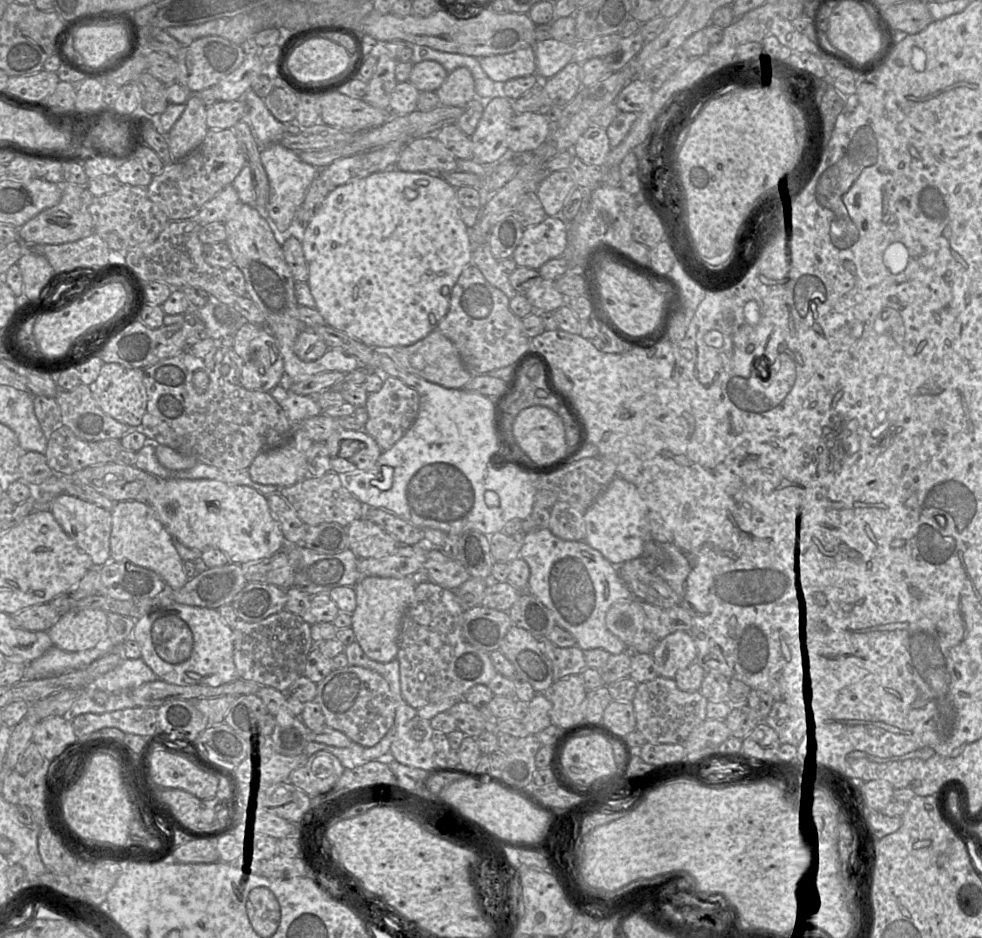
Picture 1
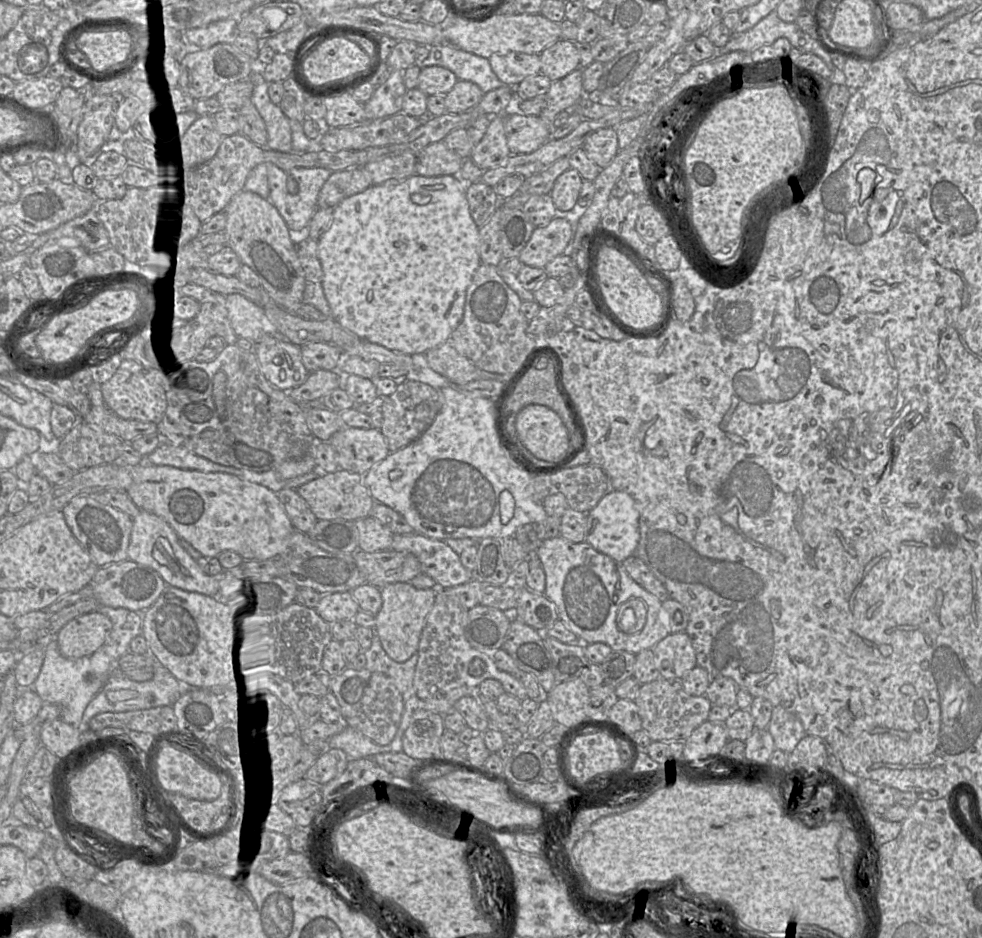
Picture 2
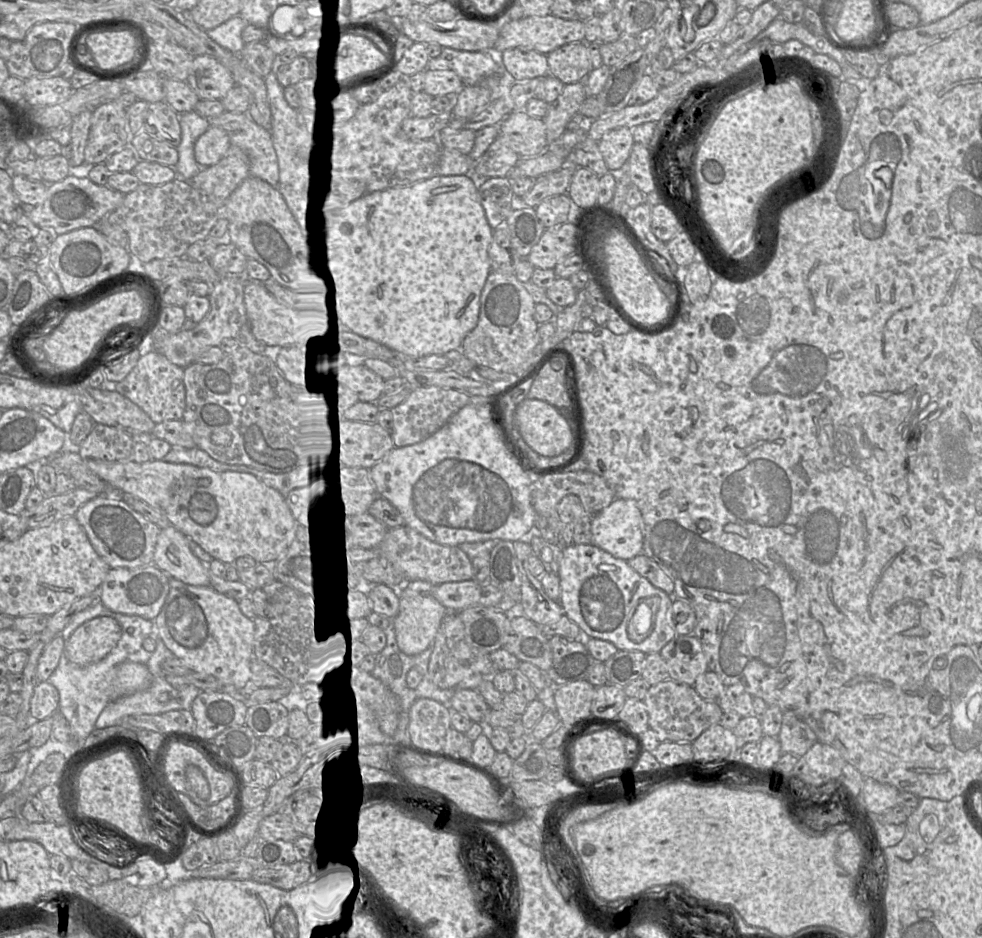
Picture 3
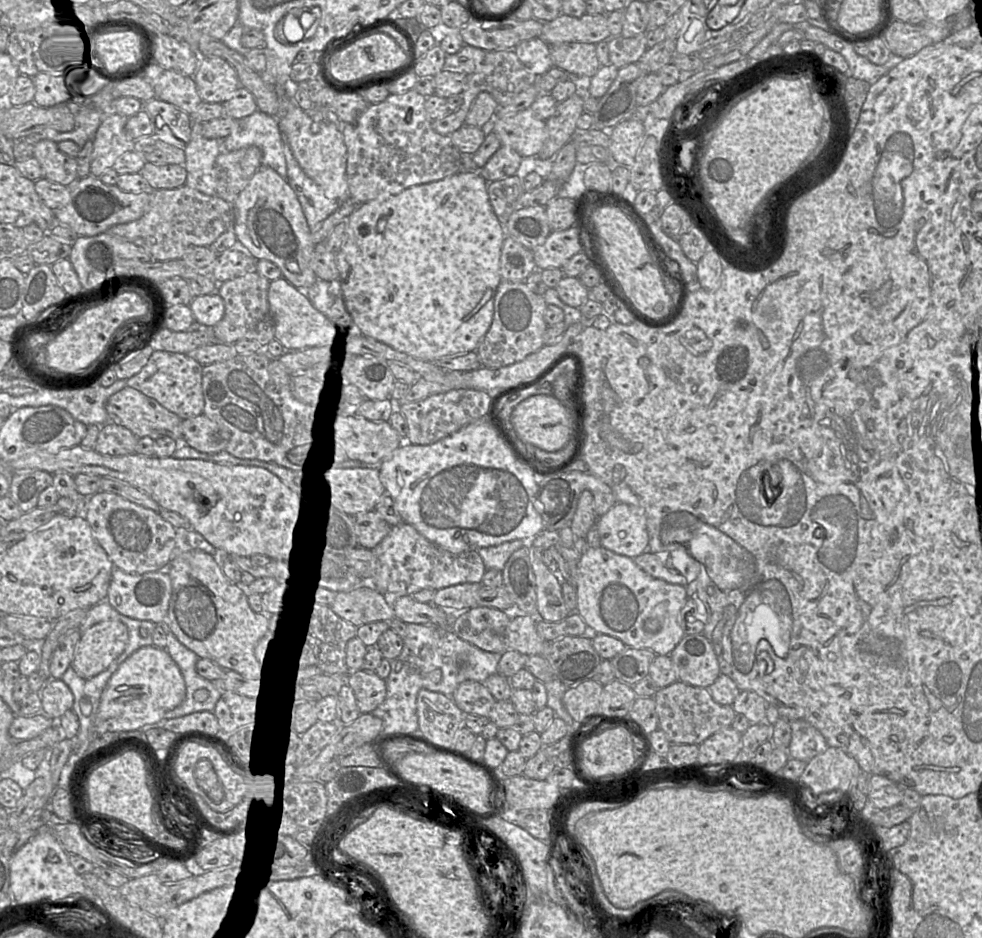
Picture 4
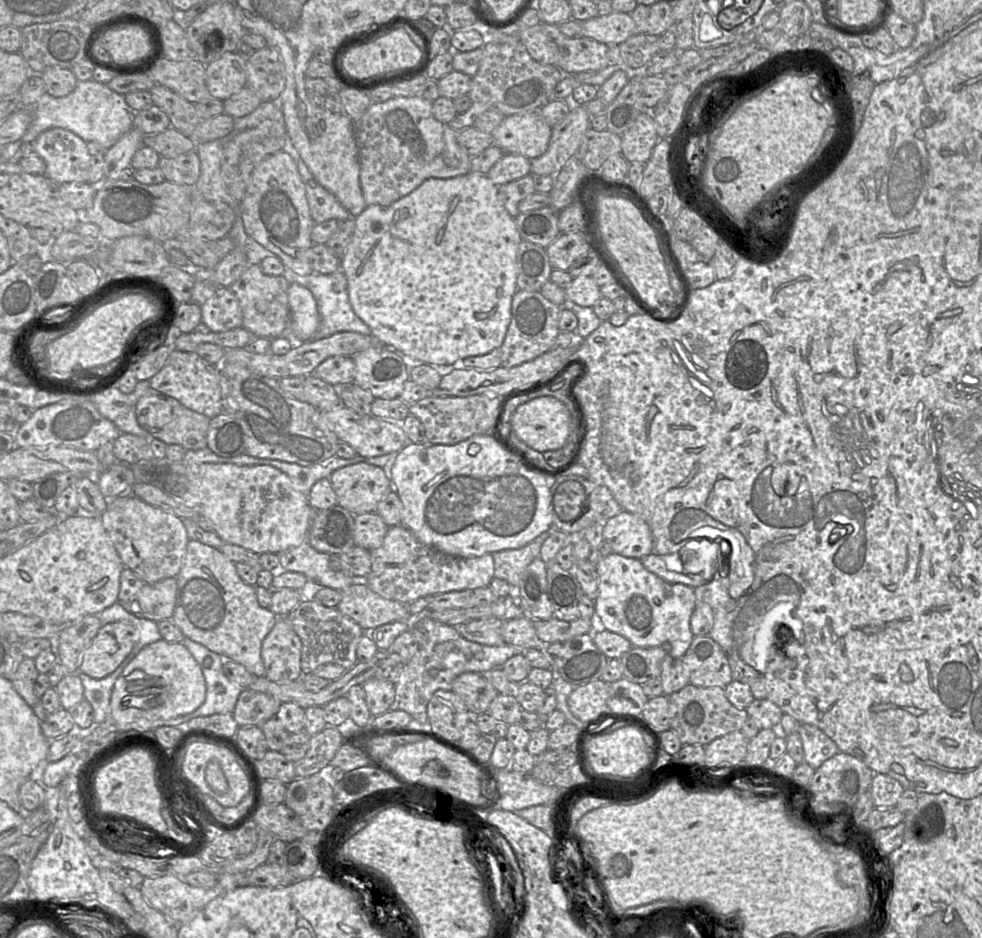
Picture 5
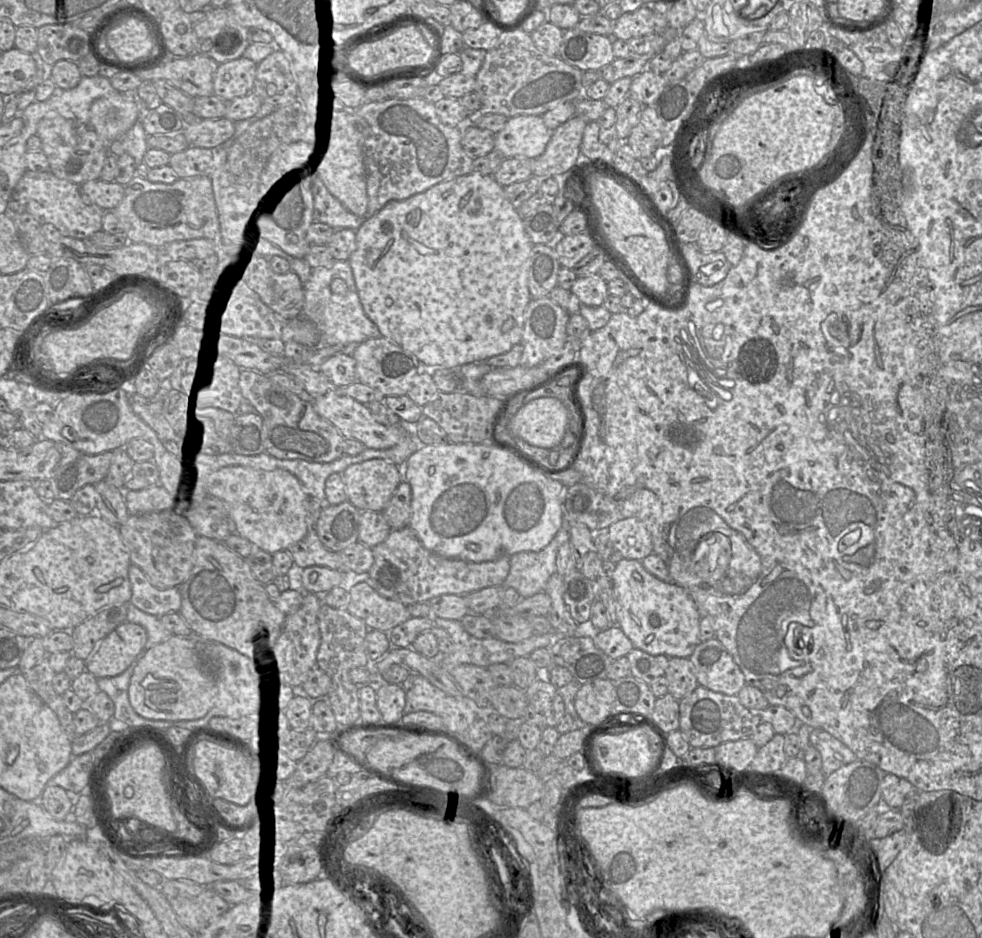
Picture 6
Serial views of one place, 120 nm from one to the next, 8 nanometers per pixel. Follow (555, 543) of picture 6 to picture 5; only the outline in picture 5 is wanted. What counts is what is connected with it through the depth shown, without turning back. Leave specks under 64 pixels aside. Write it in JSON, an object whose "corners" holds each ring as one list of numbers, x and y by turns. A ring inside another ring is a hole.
{"corners":[[550,528,521,548,493,553,494,577,505,580,511,586,516,587,521,573,535,558,539,557,543,542,554,531,558,530]]}

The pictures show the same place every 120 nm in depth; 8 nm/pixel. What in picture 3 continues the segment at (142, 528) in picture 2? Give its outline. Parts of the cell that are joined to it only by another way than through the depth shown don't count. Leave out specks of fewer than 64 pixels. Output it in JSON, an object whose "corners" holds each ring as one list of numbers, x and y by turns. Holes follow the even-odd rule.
{"corners":[[172,525,163,528,158,536,153,564,170,578,176,578,189,585,210,586,217,592,237,601,248,597,251,593,251,590,239,580,229,581,211,574,207,565,201,562,189,548,187,537]]}

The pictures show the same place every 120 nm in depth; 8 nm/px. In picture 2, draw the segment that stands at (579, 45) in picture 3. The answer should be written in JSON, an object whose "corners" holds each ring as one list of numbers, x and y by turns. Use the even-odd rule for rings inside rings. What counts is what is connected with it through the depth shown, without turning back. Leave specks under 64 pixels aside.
{"corners":[[559,39,540,54,541,72,551,81,564,78,580,68,579,46,569,40]]}

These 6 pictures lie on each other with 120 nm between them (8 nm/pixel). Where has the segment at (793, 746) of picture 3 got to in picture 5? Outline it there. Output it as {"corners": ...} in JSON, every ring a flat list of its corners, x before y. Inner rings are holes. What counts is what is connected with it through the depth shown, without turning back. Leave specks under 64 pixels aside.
{"corners":[[799,723,796,732,802,742,805,763,815,770,840,752,835,742,816,726]]}

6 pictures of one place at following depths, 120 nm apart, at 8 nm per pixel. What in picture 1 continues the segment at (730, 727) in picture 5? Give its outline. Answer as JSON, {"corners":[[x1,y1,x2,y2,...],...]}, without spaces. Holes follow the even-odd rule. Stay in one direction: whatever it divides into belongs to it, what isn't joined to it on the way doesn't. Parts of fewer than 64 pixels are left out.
{"corners":[[658,676,638,683,632,705,635,711,636,731,652,744,683,744,689,734,706,720,708,700,699,692,686,692,677,687,674,679]]}

